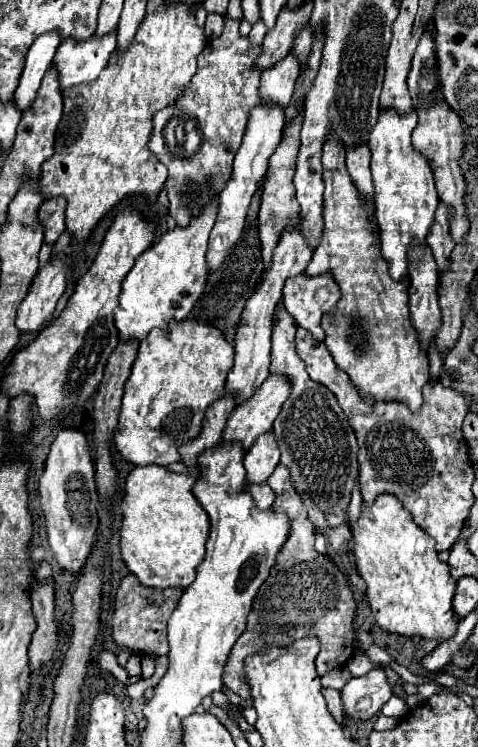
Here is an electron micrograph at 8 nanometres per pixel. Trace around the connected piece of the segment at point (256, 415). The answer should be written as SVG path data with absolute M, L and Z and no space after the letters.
M271 374L257 388L257 392L253 392L253 396L249 400L245 400L245 404L241 402L239 406L235 406L235 410L231 412L231 416L227 420L227 426L225 426L225 432L223 432L223 440L227 440L227 442L241 442L249 450L249 446L255 442L257 436L265 434L265 432L269 432L273 428L273 422L275 422L277 414L281 412L281 406L289 398L289 394L291 394L289 378L283 376L283 374Z

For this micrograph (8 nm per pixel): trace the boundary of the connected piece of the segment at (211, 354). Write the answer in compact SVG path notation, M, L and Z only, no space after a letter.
M181 320L169 322L165 330L153 328L145 340L139 344L137 360L131 368L131 376L125 384L123 404L119 412L117 434L113 434L115 450L131 464L137 466L169 466L173 462L181 462L179 448L197 438L201 432L201 424L205 418L207 406L225 394L225 378L233 368L233 346L223 338L221 330L201 324L197 320Z

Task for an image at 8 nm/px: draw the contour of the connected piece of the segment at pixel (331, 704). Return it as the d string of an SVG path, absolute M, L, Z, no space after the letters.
M323 688L323 696L327 700L327 710L341 724L343 722L343 716L341 716L341 694L337 690L333 690L333 688Z

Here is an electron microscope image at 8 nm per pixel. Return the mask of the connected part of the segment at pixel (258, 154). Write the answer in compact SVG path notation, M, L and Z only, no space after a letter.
M261 100L255 108L251 108L241 148L237 150L235 160L233 160L231 178L229 178L227 186L221 190L221 194L219 194L219 216L217 216L215 228L213 228L211 236L209 236L209 252L207 252L209 272L213 272L213 268L219 268L221 260L233 250L233 244L239 240L239 236L243 232L249 202L251 202L259 182L267 174L267 164L269 164L271 154L275 152L275 148L281 142L283 126L285 126L285 116L283 116L279 104L267 104L267 102Z

